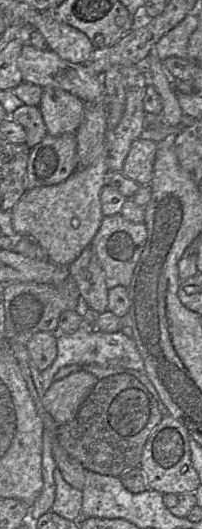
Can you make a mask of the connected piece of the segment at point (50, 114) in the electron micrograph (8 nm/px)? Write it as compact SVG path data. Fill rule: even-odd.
M43 88L43 95L38 107L47 134L51 136L76 133L83 119L84 102L60 88Z

